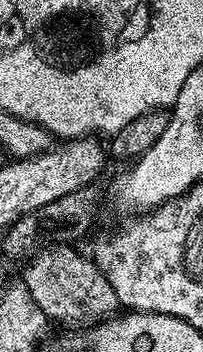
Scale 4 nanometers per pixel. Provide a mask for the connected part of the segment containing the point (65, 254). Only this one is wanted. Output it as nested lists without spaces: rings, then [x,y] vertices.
[[[60,243],[49,253],[37,252],[32,262],[24,269],[22,280],[34,303],[48,316],[49,322],[69,325],[72,329],[80,329],[83,325],[96,325],[108,320],[121,308],[118,295],[114,295],[114,287],[102,275],[95,260],[82,254],[68,243]]]

